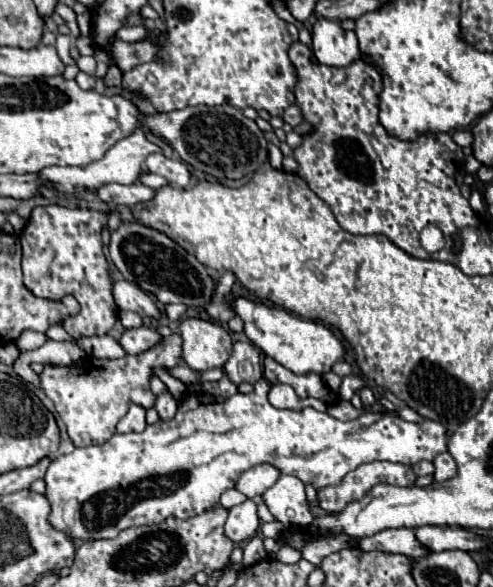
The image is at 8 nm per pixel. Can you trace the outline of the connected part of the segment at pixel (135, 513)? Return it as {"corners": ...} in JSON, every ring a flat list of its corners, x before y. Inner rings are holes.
{"corners":[[263,377,248,395,236,393,232,397,216,397,208,393,190,393,182,397,172,421,160,419,158,423,148,425,142,433,116,433,106,445,88,445,74,449,70,455,54,457,44,477,46,499,52,505,50,523,56,529,70,533,74,539,110,539,128,527,160,525,166,517,188,519,214,509,220,503,220,495,226,489,232,489,244,471,260,463,272,463,282,473,296,475,306,485,312,483,320,489,340,483,342,477,354,471,360,463,380,459,414,465,422,459,432,461,438,453,447,451,446,427,430,419,408,423,398,415,368,411,354,421,338,421,312,407,300,411,276,409,266,395,268,381]]}

